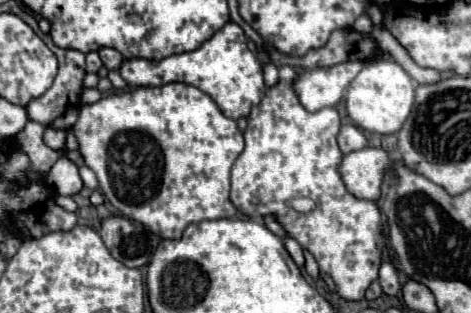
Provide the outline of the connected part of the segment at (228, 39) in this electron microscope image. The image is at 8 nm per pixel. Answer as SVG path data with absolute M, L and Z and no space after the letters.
M229 21L223 29L219 29L211 39L203 41L199 49L181 53L181 55L169 55L161 61L149 61L149 59L125 59L119 67L121 77L131 87L157 87L171 81L189 83L207 93L219 109L231 117L249 117L251 109L261 103L265 95L263 85L263 69L259 59L247 49L247 37L239 25Z

